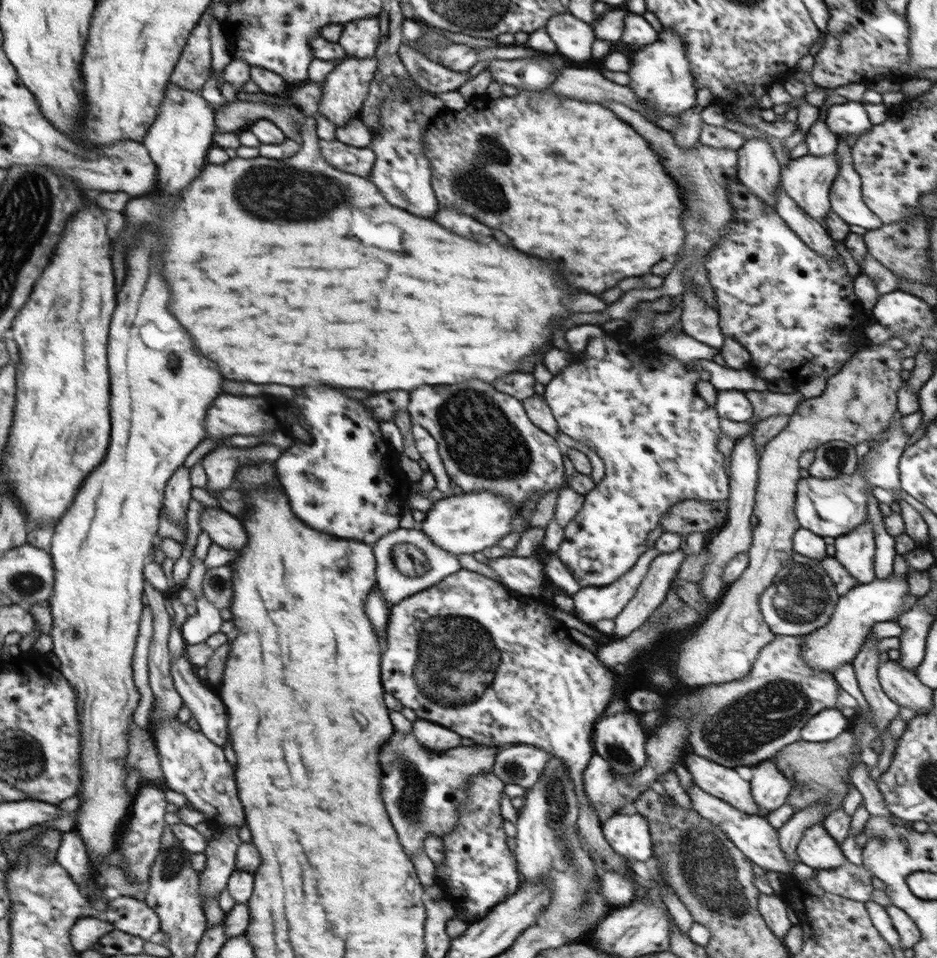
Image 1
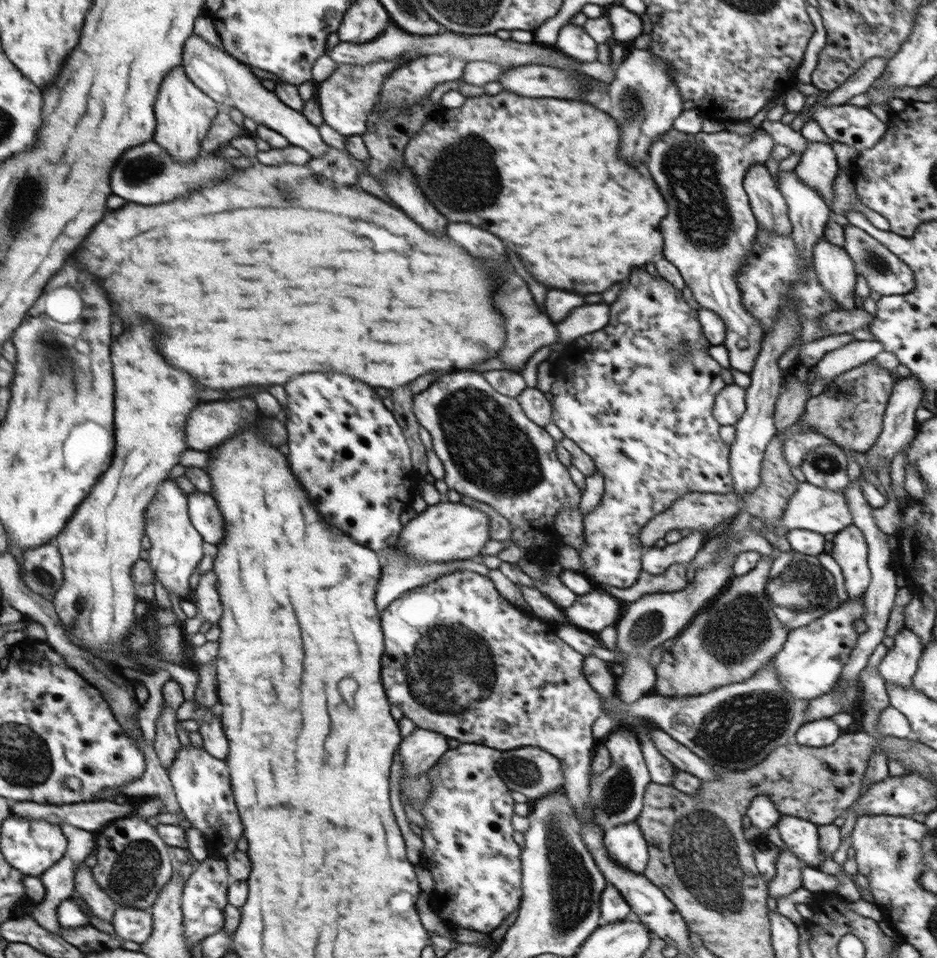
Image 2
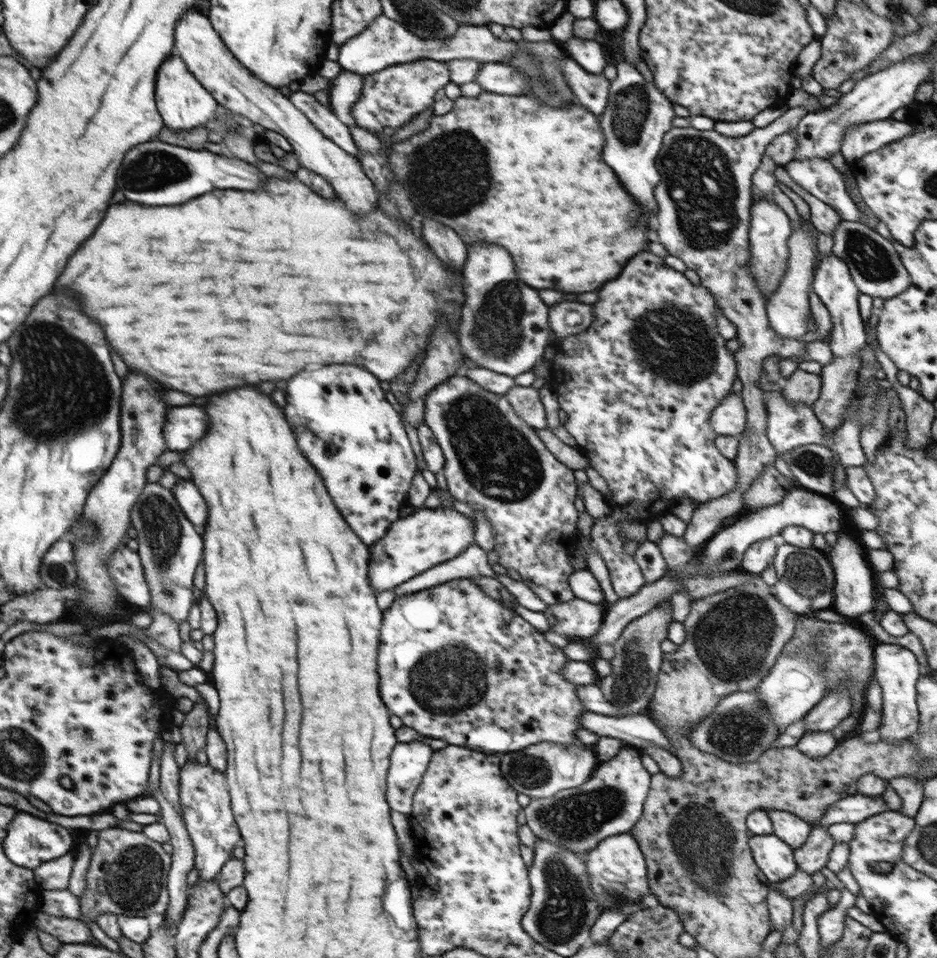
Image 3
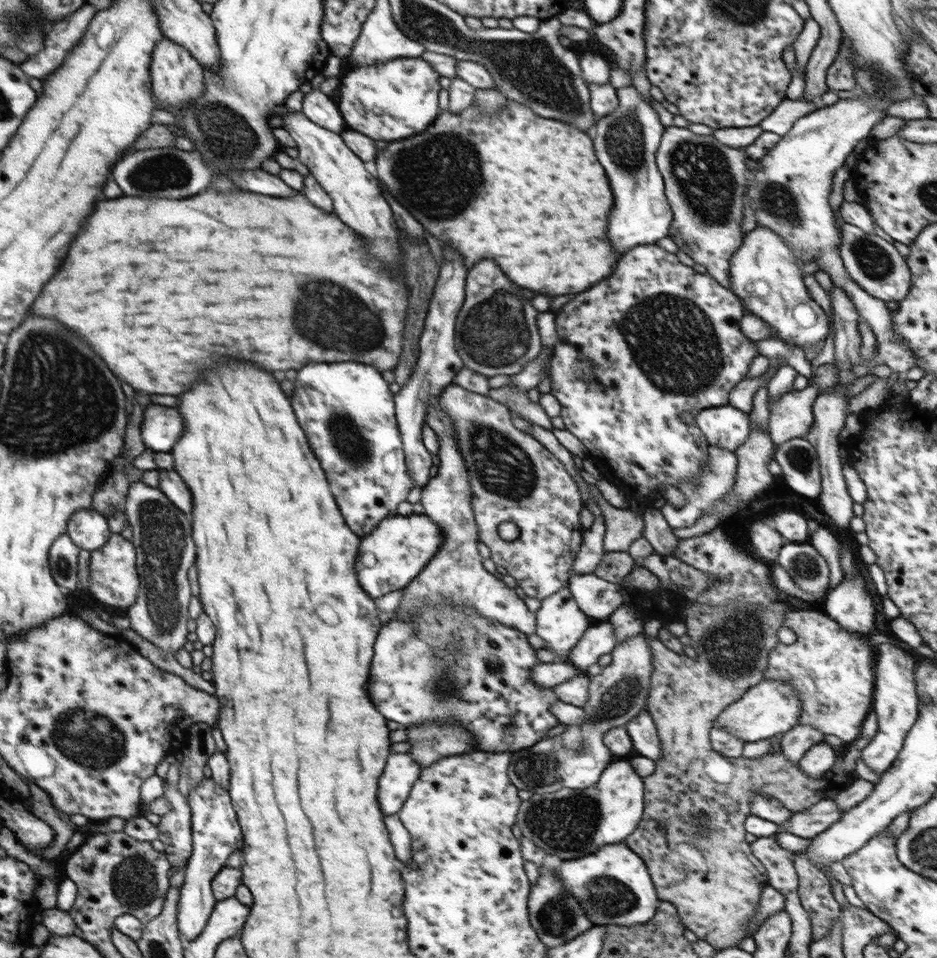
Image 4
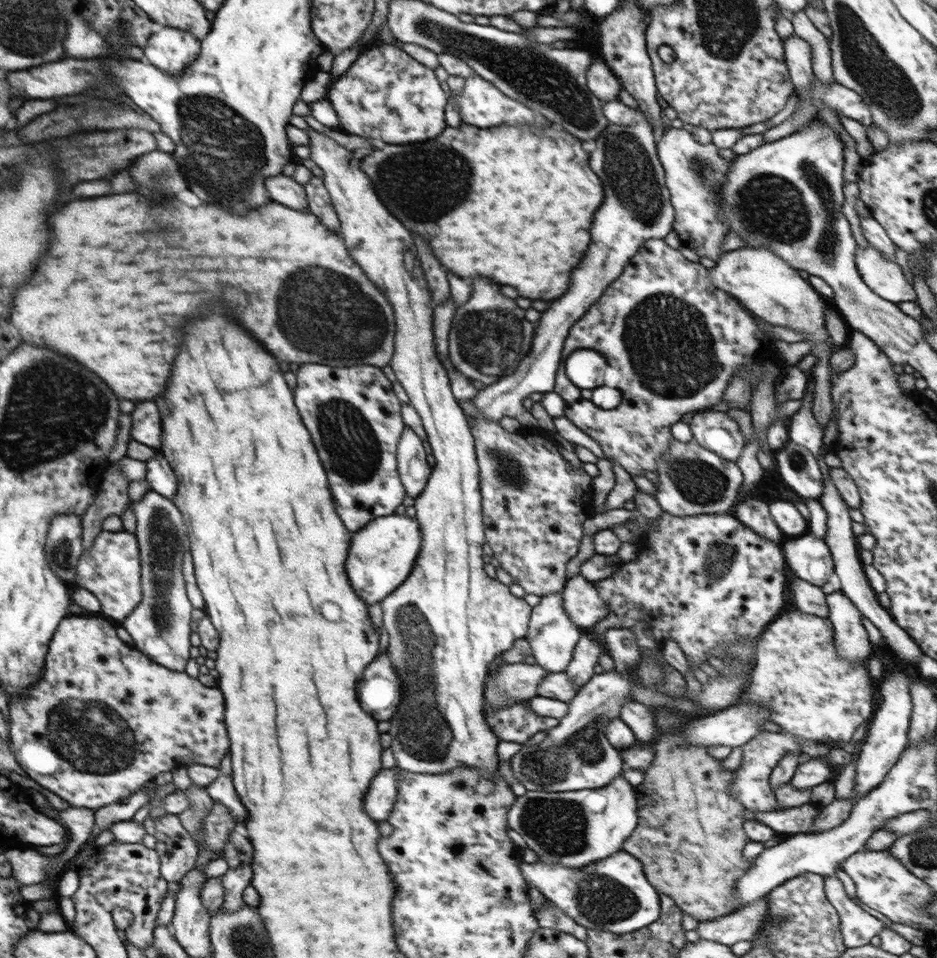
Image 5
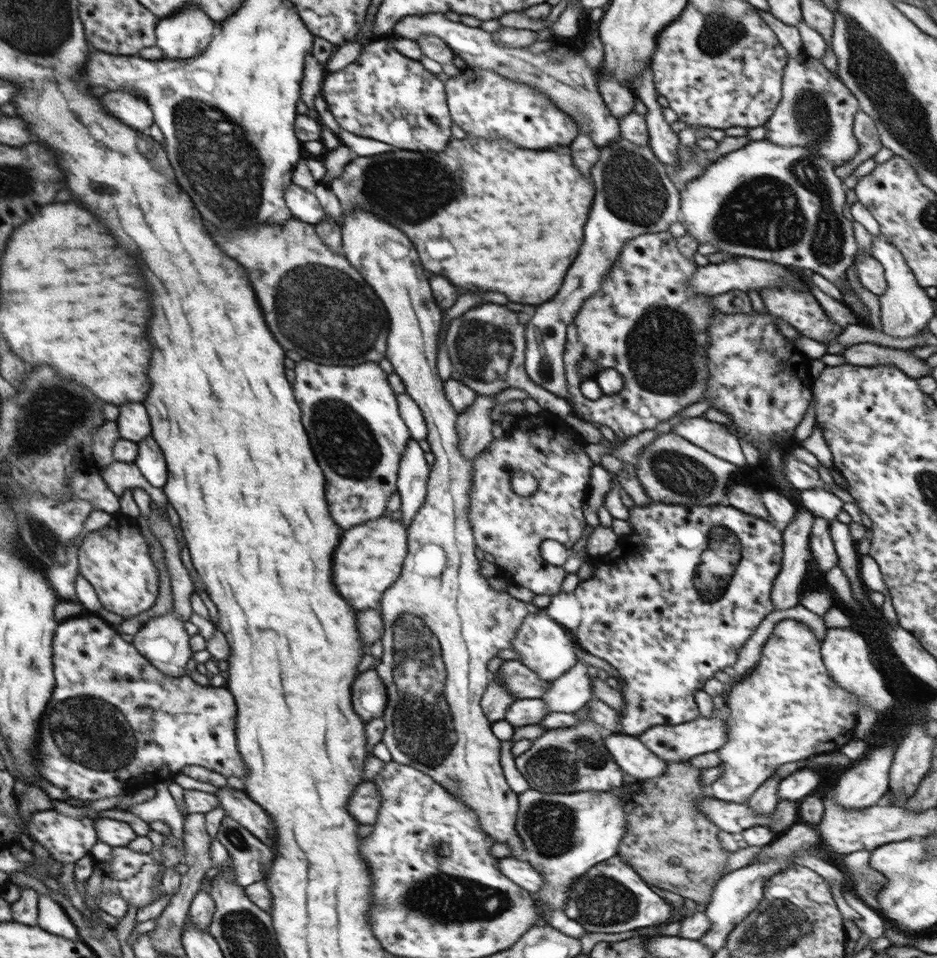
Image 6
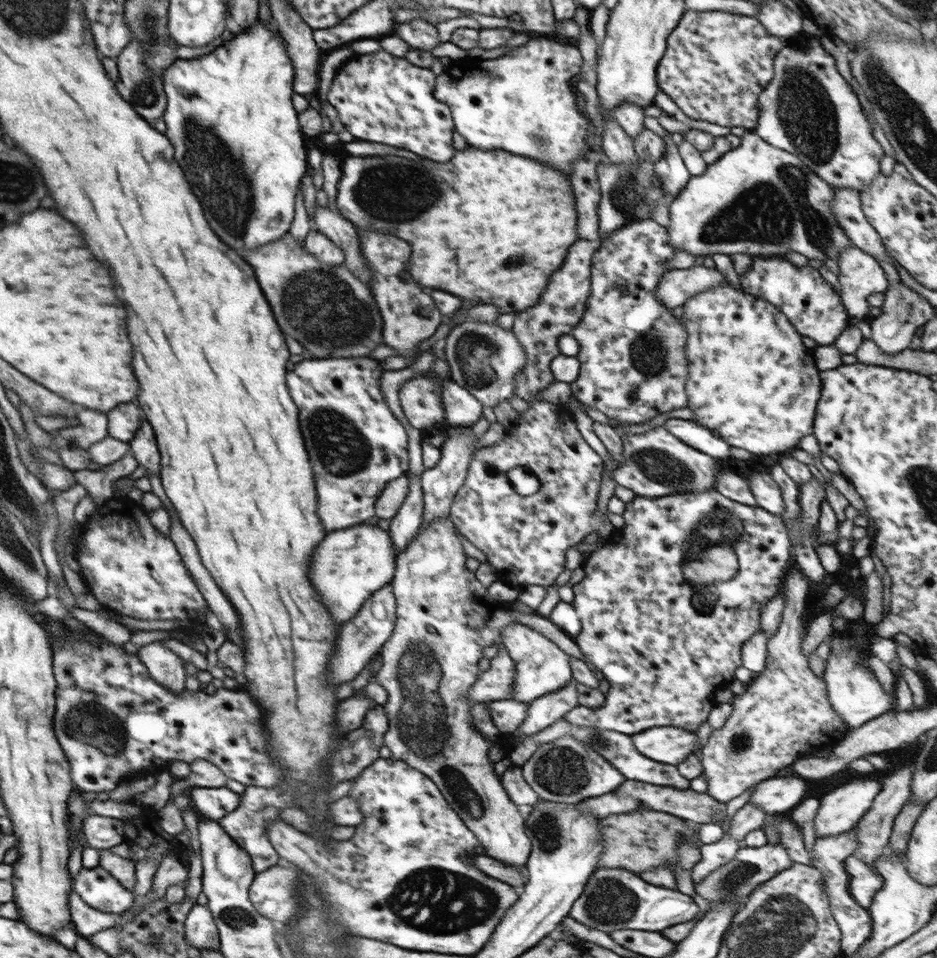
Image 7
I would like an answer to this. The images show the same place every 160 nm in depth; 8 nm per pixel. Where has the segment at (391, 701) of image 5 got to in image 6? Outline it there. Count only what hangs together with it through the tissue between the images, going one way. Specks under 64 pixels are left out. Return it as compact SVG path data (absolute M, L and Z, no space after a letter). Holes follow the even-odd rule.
M375 668L359 673L351 687L352 707L364 723L381 718L388 705L387 691Z

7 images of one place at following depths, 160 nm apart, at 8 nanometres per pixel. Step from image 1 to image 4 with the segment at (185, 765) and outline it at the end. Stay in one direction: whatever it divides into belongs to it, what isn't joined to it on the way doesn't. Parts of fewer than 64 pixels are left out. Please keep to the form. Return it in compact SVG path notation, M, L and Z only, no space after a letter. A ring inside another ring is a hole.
M205 777L192 790L188 804L191 808L193 851L187 862L184 883L179 888L177 923L182 938L192 942L201 935L213 908L218 904L212 892L212 879L225 867L228 856L243 847L243 835L228 789L216 784L212 777Z

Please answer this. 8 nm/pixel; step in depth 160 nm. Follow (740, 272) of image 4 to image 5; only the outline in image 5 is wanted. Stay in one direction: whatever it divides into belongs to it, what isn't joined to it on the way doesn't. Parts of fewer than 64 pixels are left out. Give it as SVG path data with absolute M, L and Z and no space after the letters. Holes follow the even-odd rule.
M743 247L733 252L725 252L716 261L716 266L709 269L710 283L714 287L721 289L724 292L729 292L734 296L743 306L749 309L756 316L764 319L773 326L783 326L793 328L795 331L800 331L804 335L804 341L812 344L813 349L810 354L818 358L818 362L812 367L810 371L811 379L815 381L815 390L813 393L813 415L820 426L826 427L830 422L832 414L833 400L831 399L830 390L830 375L832 369L830 367L830 358L835 348L829 348L827 340L830 338L825 327L824 309L827 305L827 300L824 299L808 281L804 280L798 274L798 270L792 268L785 260L774 255L770 249Z

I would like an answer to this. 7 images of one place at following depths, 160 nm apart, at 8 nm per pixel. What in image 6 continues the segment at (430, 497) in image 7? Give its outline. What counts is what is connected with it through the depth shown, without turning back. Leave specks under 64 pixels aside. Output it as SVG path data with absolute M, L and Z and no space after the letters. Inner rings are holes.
M477 395L476 402L458 415L458 448L466 460L473 460L486 450L494 438L491 430L495 422L490 419L490 412L495 406L493 400L496 395Z

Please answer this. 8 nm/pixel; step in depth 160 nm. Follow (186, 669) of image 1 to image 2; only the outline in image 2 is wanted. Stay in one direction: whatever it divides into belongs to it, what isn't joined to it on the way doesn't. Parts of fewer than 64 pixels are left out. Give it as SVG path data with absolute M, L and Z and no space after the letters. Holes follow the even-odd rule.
M196 698L184 703L176 711L178 722L194 720L200 724L198 732L202 736L203 748L212 757L225 760L229 754L229 742L222 729L222 720L219 712L214 708L206 709L196 703Z

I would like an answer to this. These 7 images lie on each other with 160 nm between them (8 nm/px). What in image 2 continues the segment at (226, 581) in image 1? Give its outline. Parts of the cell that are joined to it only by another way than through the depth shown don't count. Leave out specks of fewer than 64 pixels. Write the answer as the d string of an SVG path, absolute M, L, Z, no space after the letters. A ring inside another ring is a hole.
M213 571L201 575L197 588L194 590L197 605L206 622L218 624L223 610L220 595L216 590L217 576Z

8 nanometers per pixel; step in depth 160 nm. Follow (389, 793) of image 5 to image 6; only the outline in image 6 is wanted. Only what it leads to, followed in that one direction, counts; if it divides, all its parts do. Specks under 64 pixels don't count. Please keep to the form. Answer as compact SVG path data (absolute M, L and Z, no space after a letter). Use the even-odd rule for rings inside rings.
M373 781L361 782L351 794L350 804L347 808L350 814L354 816L354 819L360 825L368 824L373 826L376 824L380 799L377 786Z

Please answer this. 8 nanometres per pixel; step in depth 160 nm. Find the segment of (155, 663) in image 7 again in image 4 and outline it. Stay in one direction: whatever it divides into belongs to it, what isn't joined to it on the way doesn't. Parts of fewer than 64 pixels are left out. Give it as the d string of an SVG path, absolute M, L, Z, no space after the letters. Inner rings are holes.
M141 481L132 484L128 489L122 511L133 530L131 540L136 546L137 567L142 577L140 596L136 603L129 606L127 612L130 618L130 629L164 652L171 652L174 655L183 648L189 633L186 624L189 619L188 602L192 595L187 572L191 566L195 566L197 559L195 542L192 538L192 513L182 512L160 489L151 488Z

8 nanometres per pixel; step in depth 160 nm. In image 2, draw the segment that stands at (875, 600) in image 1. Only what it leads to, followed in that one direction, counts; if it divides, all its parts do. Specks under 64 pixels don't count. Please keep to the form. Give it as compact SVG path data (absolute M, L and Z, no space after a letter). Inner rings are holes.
M849 598L835 610L828 611L805 627L789 632L782 650L773 656L773 664L779 682L792 697L810 701L830 693L840 678L842 667L849 659L859 634L854 630L854 621L863 620L865 598Z

